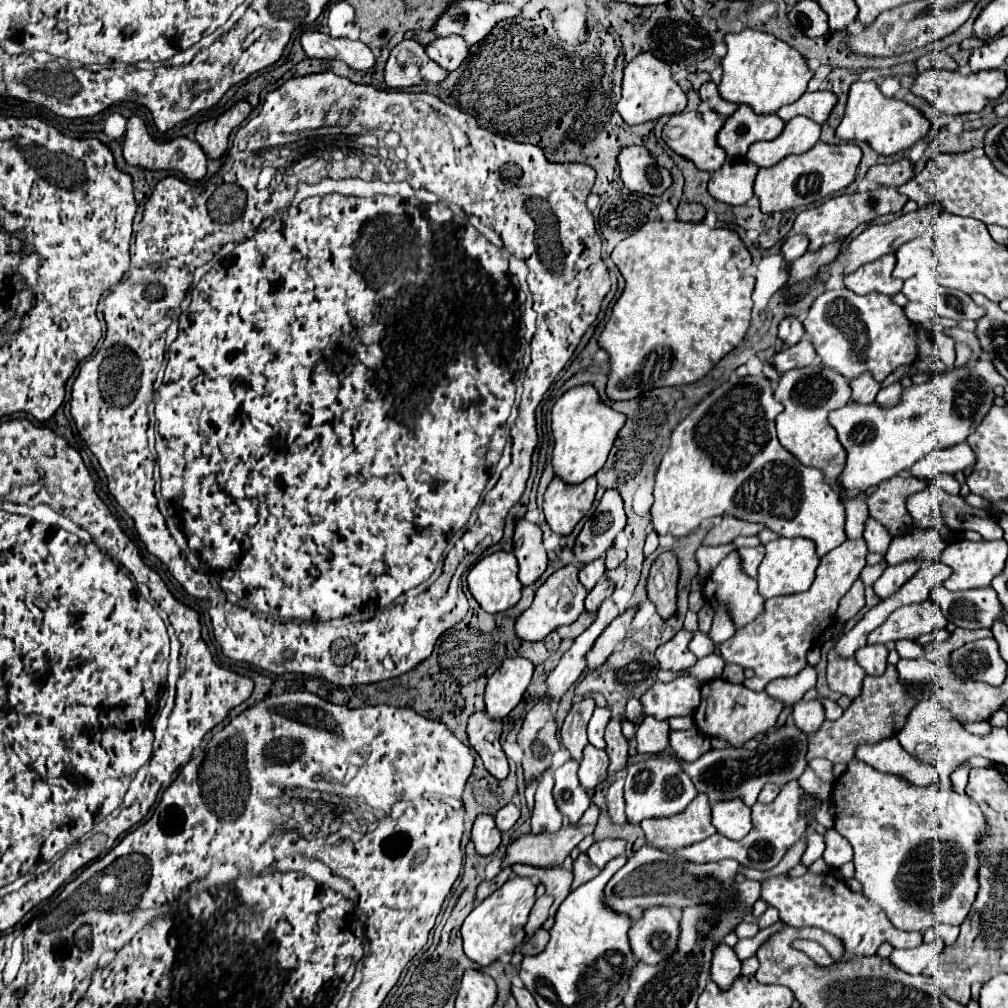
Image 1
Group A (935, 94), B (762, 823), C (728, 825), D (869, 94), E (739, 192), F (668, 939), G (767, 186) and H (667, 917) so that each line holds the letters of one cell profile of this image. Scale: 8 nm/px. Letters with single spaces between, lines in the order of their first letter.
A
B
C
D
E
F H
G

